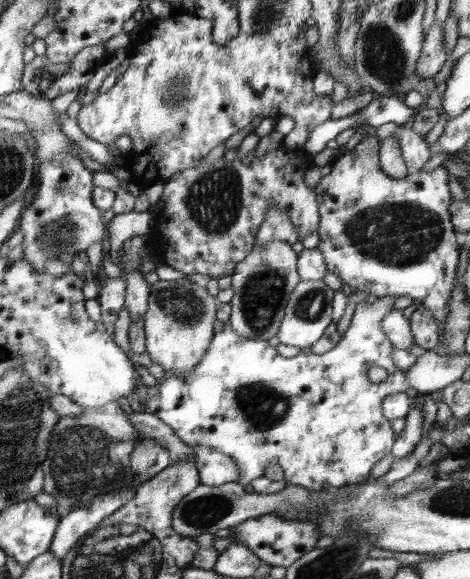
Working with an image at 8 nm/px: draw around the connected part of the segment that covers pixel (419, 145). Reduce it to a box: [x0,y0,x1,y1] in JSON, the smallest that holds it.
[394,125,431,171]

